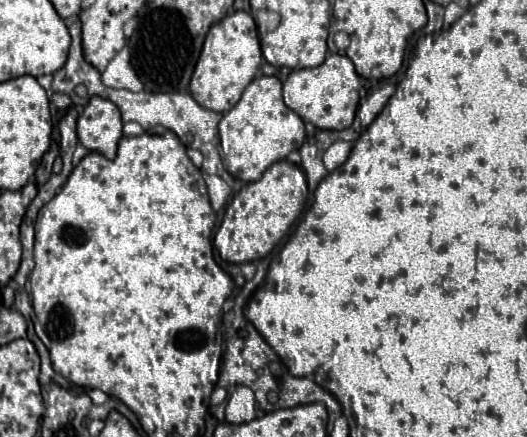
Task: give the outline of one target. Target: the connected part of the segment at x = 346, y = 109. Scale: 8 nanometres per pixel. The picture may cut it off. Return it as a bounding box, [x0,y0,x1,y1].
[282,53,360,129]

